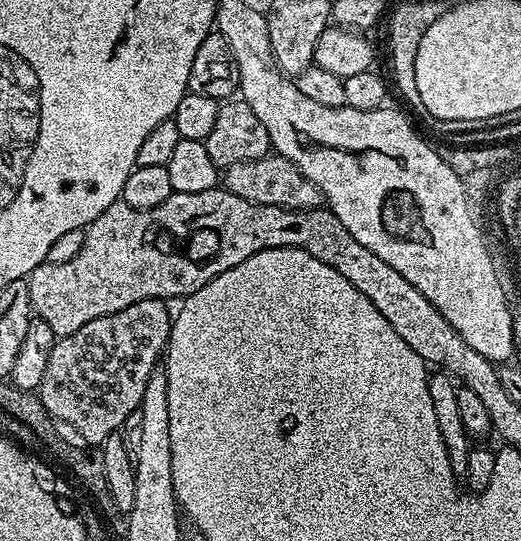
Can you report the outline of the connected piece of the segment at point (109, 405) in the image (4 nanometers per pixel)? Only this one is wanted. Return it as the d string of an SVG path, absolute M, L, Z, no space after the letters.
M159 298L139 300L139 304L123 308L123 312L99 316L99 320L83 324L79 332L71 332L71 336L56 339L39 387L41 403L50 419L57 421L58 418L59 421L66 422L82 438L82 443L90 442L85 444L93 448L100 447L101 443L107 440L107 436L118 433L128 417L140 410L143 388L147 388L151 372L158 369L168 347L173 319L171 310L165 306L168 305Z

